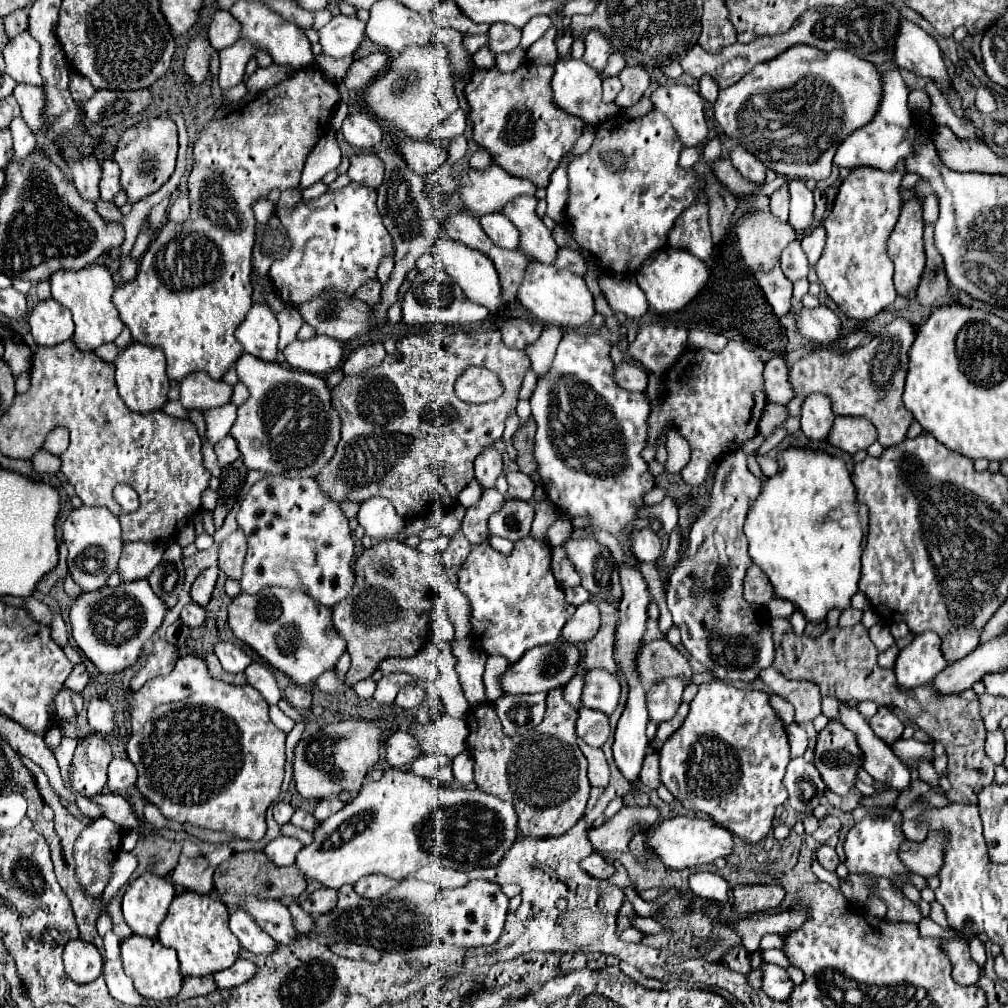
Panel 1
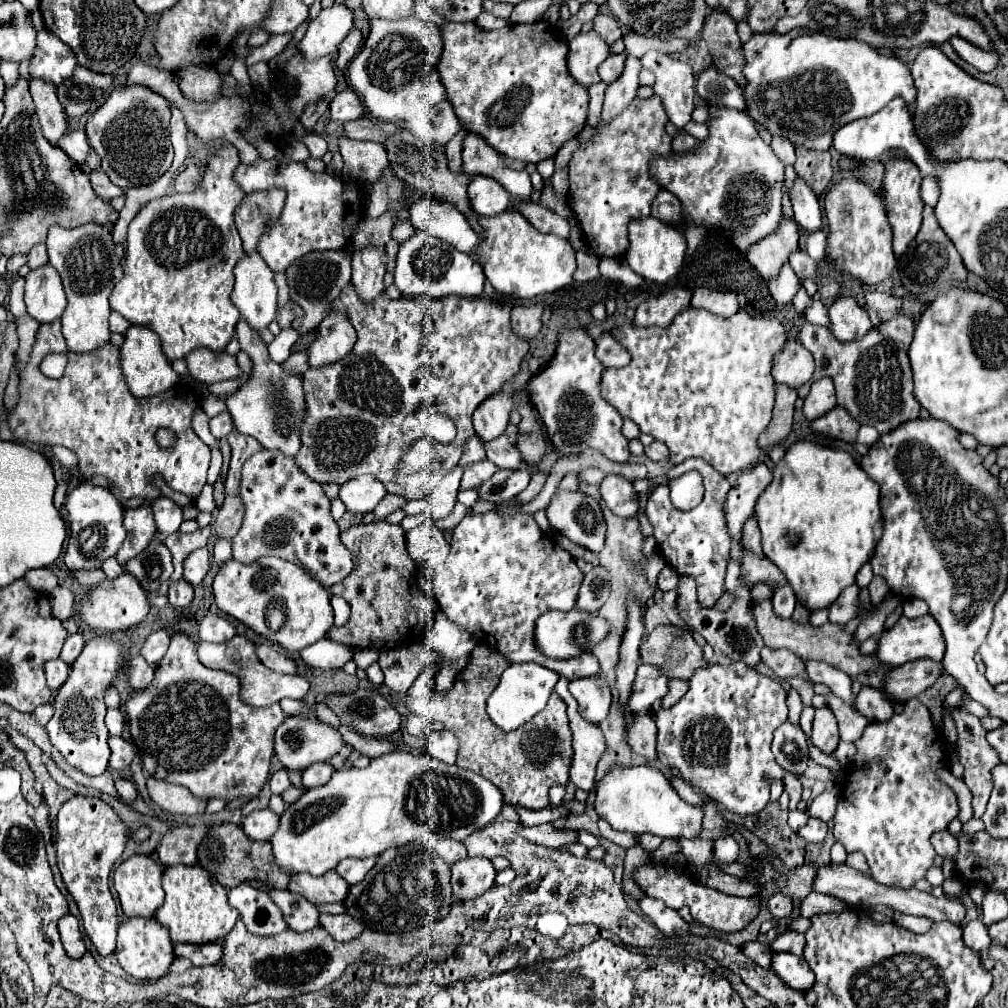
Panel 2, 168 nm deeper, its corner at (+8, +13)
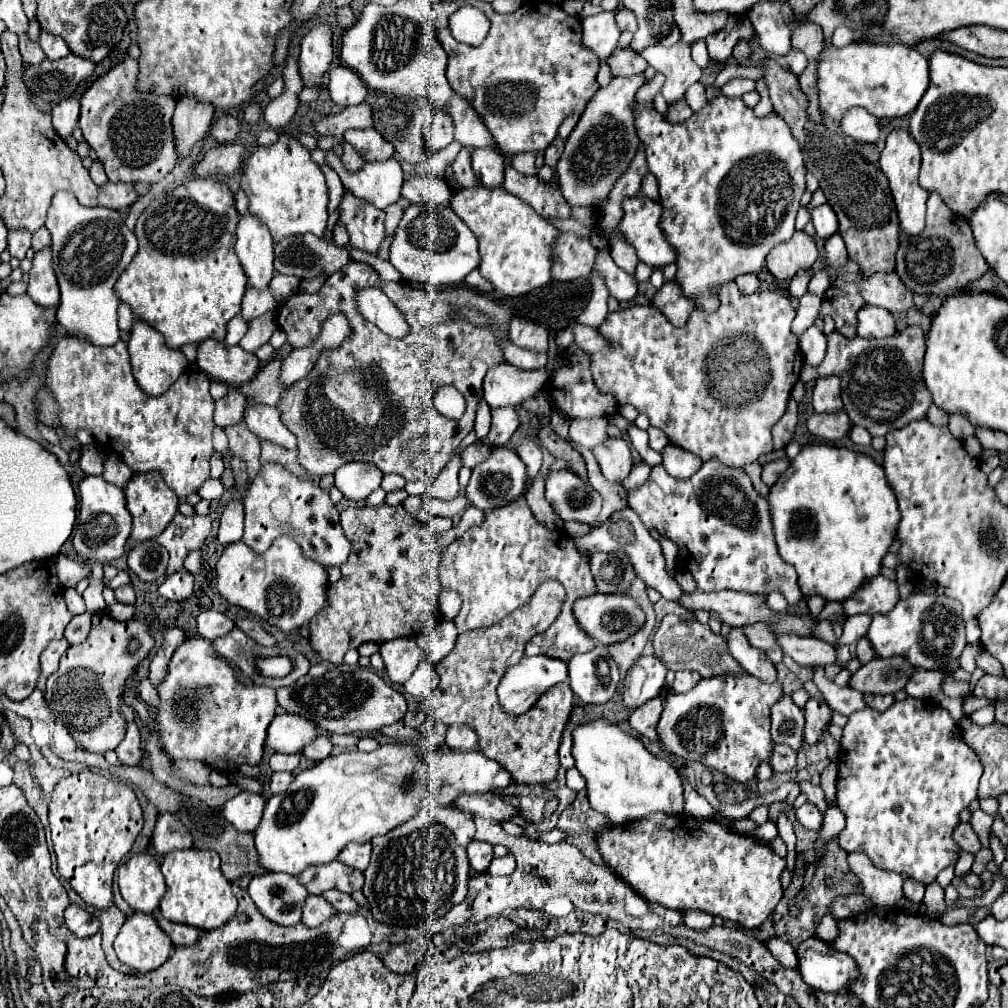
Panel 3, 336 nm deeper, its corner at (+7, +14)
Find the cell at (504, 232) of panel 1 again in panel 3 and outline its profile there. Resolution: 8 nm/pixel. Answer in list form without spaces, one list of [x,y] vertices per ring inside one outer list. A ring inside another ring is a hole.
[[[479,148],[471,152],[471,162],[473,170],[477,172],[481,184],[485,188],[499,188],[503,184],[503,170],[505,170],[505,160],[499,150],[487,150]]]

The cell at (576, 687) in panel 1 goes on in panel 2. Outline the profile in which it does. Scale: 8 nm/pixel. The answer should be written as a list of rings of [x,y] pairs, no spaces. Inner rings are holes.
[[[560,675],[554,691],[564,699],[568,705],[568,719],[570,719],[570,729],[572,729],[572,745],[574,745],[574,761],[570,765],[570,781],[590,793],[594,787],[594,777],[596,777],[596,767],[606,751],[604,735],[598,729],[598,725],[586,723],[578,715],[578,703],[568,691],[568,681]]]

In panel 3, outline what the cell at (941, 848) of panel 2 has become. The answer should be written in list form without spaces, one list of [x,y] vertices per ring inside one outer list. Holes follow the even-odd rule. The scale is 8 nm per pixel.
[[[963,822],[963,824],[959,824],[955,828],[955,842],[959,842],[961,850],[965,850],[965,852],[973,852],[975,854],[975,852],[981,850],[981,840],[975,834],[975,830],[971,828],[969,822]]]

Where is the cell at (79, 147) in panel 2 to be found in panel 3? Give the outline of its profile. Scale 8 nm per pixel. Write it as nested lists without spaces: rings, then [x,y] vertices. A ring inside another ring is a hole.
[[[75,96],[63,98],[51,106],[51,122],[61,138],[73,132],[73,128],[79,122],[77,118],[79,118],[79,100]]]

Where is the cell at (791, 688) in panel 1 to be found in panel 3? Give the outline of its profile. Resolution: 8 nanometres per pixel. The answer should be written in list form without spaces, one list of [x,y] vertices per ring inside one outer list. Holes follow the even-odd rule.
[[[761,622],[759,624],[749,624],[749,626],[743,626],[741,630],[747,636],[749,644],[753,648],[763,650],[775,664],[779,664],[783,660],[783,652],[779,650],[779,646],[775,642],[775,636],[771,634],[771,630],[765,624],[761,624]]]

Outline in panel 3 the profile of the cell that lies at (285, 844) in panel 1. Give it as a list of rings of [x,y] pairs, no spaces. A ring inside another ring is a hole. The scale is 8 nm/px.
[[[239,792],[231,800],[223,804],[223,816],[243,832],[253,832],[261,814],[263,814],[265,798],[253,792]]]

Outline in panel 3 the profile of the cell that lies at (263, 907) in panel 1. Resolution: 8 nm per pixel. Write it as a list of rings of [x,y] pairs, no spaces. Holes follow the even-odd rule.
[[[309,896],[303,906],[303,924],[315,928],[327,922],[335,914],[335,908],[323,896]]]

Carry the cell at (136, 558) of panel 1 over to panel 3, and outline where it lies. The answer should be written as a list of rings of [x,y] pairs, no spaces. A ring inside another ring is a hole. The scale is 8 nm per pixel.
[[[159,472],[133,474],[131,480],[125,484],[125,496],[127,496],[127,508],[133,516],[133,532],[131,532],[133,540],[149,540],[155,534],[159,534],[159,530],[163,530],[163,526],[171,522],[171,518],[179,508],[177,494],[167,486],[167,482],[163,480],[163,474]]]

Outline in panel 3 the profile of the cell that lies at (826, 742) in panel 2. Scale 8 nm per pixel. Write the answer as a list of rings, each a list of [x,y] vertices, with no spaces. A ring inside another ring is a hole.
[[[809,698],[803,712],[805,712],[803,742],[805,744],[815,744],[821,738],[823,728],[831,722],[831,708],[825,702],[821,702],[819,698]]]

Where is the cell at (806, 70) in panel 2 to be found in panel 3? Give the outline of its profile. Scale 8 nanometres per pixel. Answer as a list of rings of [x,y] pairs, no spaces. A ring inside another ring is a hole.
[[[825,44],[819,58],[819,104],[835,124],[851,106],[863,106],[877,118],[899,118],[911,114],[929,86],[929,60],[915,46],[891,44],[847,44],[835,48]]]

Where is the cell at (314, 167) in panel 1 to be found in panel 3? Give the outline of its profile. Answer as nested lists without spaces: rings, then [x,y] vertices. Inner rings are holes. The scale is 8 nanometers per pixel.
[[[329,150],[327,165],[337,172],[345,188],[349,188],[355,196],[373,204],[379,210],[385,210],[401,198],[403,170],[395,158],[365,162],[361,170],[347,172],[340,158]]]

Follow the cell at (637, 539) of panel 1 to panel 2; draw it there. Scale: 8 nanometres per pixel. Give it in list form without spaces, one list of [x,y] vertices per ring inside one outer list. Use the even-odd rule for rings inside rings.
[[[604,477],[600,485],[602,499],[610,507],[610,511],[622,519],[632,519],[640,513],[640,503],[638,495],[632,489],[632,483],[622,479],[622,477]]]

